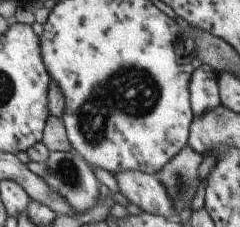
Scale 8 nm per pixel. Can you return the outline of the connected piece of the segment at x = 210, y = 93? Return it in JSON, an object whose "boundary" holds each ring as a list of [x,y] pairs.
{"boundary":[[[201,64],[192,71],[188,90],[194,117],[220,103],[216,81],[217,73],[208,65]]]}

